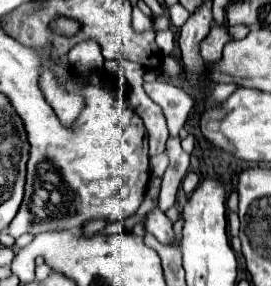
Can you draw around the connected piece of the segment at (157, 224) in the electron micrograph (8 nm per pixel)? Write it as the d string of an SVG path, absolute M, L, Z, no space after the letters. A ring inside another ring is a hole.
M155 208L147 214L147 220L145 220L147 232L151 232L163 244L169 244L169 238L173 238L173 228L171 226L173 226L171 220L159 208Z

